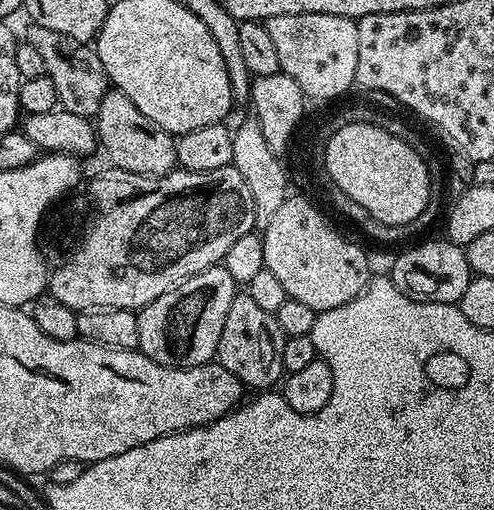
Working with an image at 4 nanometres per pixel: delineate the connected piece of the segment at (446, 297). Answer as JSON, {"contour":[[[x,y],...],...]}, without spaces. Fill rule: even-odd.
{"contour":[[[440,237],[440,239],[428,239],[425,238],[423,241],[425,243],[420,243],[417,247],[412,247],[413,245],[408,245],[403,248],[404,251],[400,256],[397,257],[396,260],[392,263],[392,272],[390,272],[390,278],[392,280],[392,284],[395,285],[402,293],[406,293],[412,299],[417,299],[418,301],[422,301],[423,303],[455,303],[459,304],[460,298],[462,297],[462,293],[466,293],[466,285],[470,285],[470,281],[473,279],[472,270],[470,269],[470,265],[466,261],[466,253],[464,252],[464,248],[459,247],[457,243],[452,243],[447,239],[447,237]]]}

